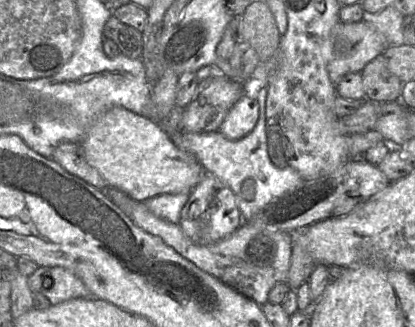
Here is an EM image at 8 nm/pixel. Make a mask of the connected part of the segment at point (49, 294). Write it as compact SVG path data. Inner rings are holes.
M60 266L49 268L41 293L47 297L51 305L75 298L93 297L78 276Z

